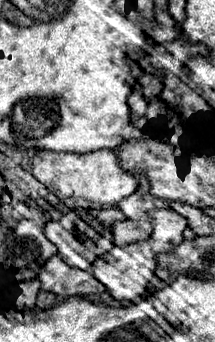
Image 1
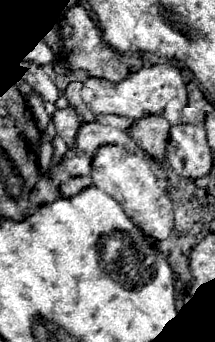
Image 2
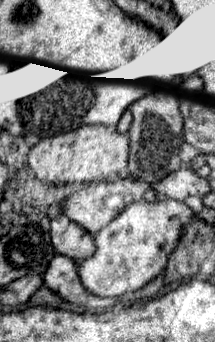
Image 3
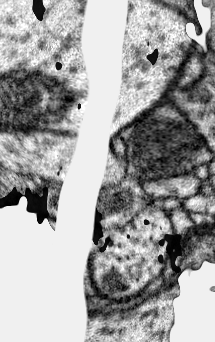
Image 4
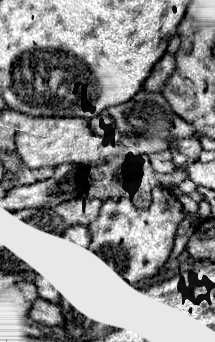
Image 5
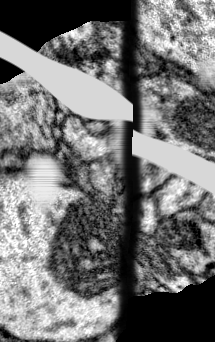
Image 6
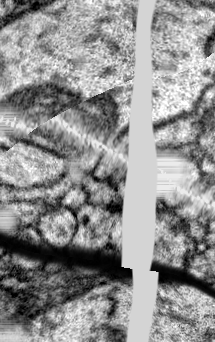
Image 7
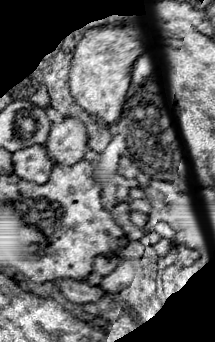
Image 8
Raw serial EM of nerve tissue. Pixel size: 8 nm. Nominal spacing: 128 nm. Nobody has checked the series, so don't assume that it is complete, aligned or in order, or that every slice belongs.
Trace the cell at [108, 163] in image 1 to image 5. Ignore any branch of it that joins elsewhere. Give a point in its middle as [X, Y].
[44, 147]

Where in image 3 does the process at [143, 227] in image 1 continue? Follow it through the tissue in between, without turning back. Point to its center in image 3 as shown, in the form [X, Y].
[95, 206]

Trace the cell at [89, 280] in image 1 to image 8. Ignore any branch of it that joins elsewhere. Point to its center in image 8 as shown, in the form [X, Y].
[32, 165]

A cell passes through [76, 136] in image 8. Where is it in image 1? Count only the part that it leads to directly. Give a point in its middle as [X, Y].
[84, 238]

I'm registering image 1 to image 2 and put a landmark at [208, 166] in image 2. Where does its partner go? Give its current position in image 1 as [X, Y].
[50, 237]

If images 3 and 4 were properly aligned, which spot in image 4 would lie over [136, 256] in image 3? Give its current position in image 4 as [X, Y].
[144, 259]

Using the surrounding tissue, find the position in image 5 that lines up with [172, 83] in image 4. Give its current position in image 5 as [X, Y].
[152, 65]

